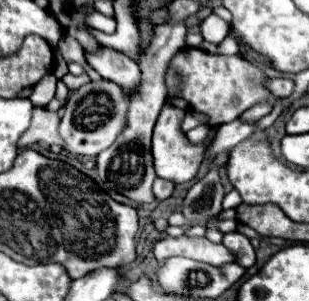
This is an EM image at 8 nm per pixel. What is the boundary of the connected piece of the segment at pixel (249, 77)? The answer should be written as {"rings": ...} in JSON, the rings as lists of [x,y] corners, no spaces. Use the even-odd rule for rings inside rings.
{"rings":[[[183,48],[169,62],[165,82],[169,94],[179,94],[191,104],[193,110],[207,114],[211,118],[211,126],[233,122],[241,112],[259,102],[269,102],[271,106],[275,106],[281,100],[267,88],[269,76],[241,54],[221,56],[209,54],[199,48]]]}

